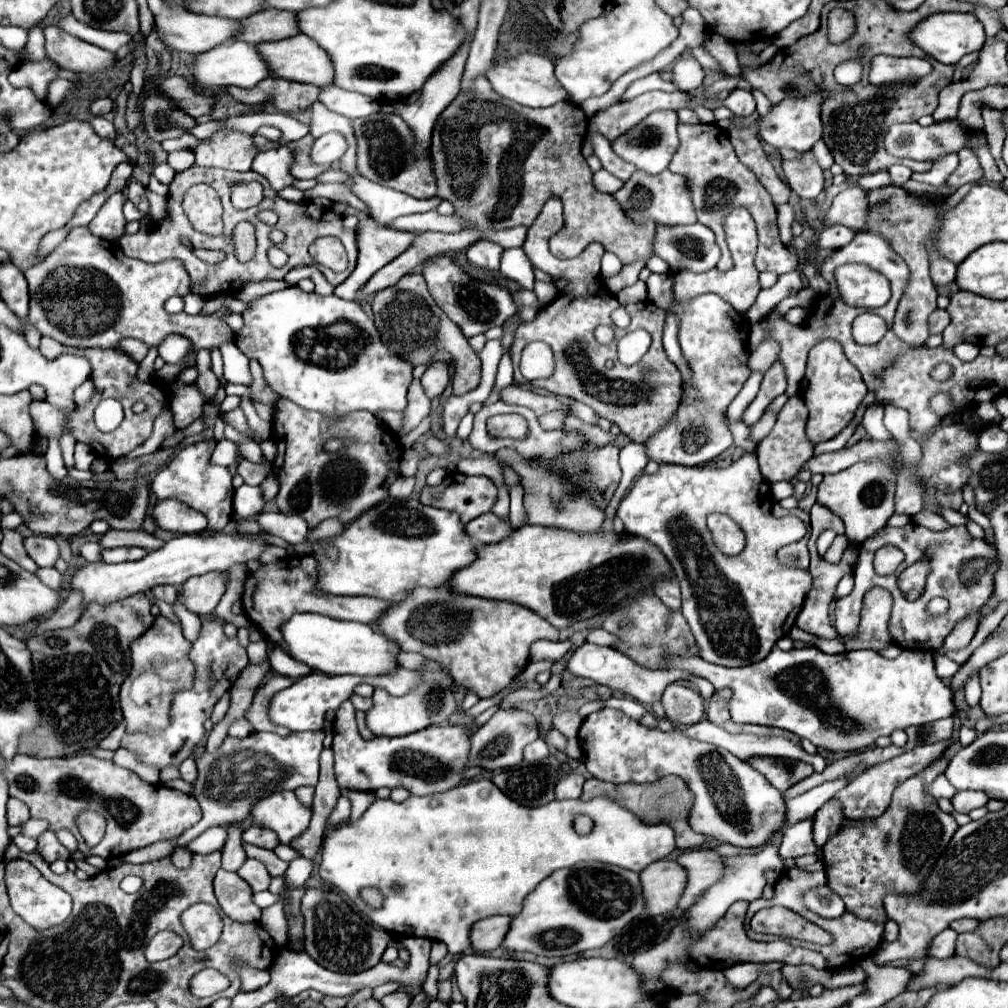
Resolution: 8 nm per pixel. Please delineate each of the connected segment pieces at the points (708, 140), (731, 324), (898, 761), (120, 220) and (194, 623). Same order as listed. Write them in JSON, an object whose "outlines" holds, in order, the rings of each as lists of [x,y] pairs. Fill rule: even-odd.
{"outlines":[[[[679,123],[679,139],[681,145],[669,165],[673,173],[679,173],[687,179],[687,187],[691,191],[691,199],[697,211],[697,221],[707,225],[715,237],[721,250],[721,258],[717,264],[720,271],[727,271],[733,267],[732,256],[725,240],[724,220],[727,207],[749,207],[749,213],[753,215],[757,229],[759,229],[759,249],[757,249],[757,269],[759,271],[771,271],[777,275],[783,275],[797,267],[797,257],[789,255],[785,245],[779,239],[777,229],[777,209],[771,201],[771,195],[767,189],[755,179],[755,173],[739,163],[735,149],[727,137],[725,131],[721,131],[717,125],[685,125]]],[[[651,273],[647,279],[649,289],[649,301],[653,301],[657,307],[665,311],[673,311],[679,319],[679,345],[683,351],[683,357],[689,361],[693,371],[693,387],[701,395],[701,403],[695,403],[689,399],[689,395],[683,395],[681,407],[675,415],[675,419],[657,431],[647,443],[647,457],[657,463],[675,463],[675,465],[701,465],[717,455],[721,455],[725,449],[733,445],[733,435],[723,423],[723,413],[727,411],[729,403],[735,399],[735,395],[741,391],[743,383],[749,377],[747,367],[747,339],[749,339],[749,321],[745,315],[737,313],[725,299],[721,299],[715,293],[705,293],[695,299],[689,299],[687,303],[675,301],[673,293],[673,281],[675,273]]],[[[939,741],[939,743],[931,743],[931,745],[919,745],[911,751],[905,751],[885,763],[879,763],[867,771],[863,771],[861,775],[857,775],[853,781],[849,781],[849,785],[839,791],[835,797],[843,803],[843,811],[847,819],[865,819],[865,817],[879,817],[883,815],[883,811],[889,807],[891,803],[891,795],[895,791],[895,787],[903,781],[907,781],[909,777],[917,775],[919,771],[923,771],[925,767],[929,767],[939,755],[943,755],[947,749],[951,747],[951,741]]],[[[113,193],[103,207],[99,209],[99,213],[95,215],[95,219],[89,223],[89,229],[93,235],[101,237],[101,239],[109,239],[115,241],[119,237],[123,237],[125,233],[125,217],[123,217],[123,193]]],[[[179,601],[173,605],[173,611],[175,611],[175,615],[179,617],[179,621],[181,621],[181,625],[183,625],[183,633],[185,633],[185,637],[187,637],[189,641],[193,641],[193,637],[199,633],[201,619],[199,619],[195,613],[183,609],[183,605],[181,605]]]]}

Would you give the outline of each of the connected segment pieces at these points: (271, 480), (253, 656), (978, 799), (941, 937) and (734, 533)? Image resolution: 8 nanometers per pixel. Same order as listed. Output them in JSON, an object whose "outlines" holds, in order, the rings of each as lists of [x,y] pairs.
{"outlines":[[[[269,475],[269,477],[261,483],[261,487],[263,487],[263,495],[265,495],[265,499],[267,499],[267,501],[271,501],[271,499],[277,495],[279,483],[277,483],[275,475]]],[[[264,640],[250,643],[246,648],[250,663],[261,663],[268,658],[267,642]]],[[[959,791],[951,799],[957,813],[969,813],[975,807],[985,807],[987,801],[989,801],[989,797],[985,793],[981,793],[981,791]]],[[[945,929],[941,931],[935,941],[931,943],[931,949],[929,949],[929,955],[931,957],[937,957],[937,959],[945,959],[945,957],[951,957],[955,953],[955,941],[957,941],[957,931],[953,929]]],[[[713,513],[713,515],[709,515],[707,525],[713,533],[713,541],[719,551],[723,551],[727,555],[739,555],[743,551],[745,535],[743,535],[741,527],[731,517]]]]}

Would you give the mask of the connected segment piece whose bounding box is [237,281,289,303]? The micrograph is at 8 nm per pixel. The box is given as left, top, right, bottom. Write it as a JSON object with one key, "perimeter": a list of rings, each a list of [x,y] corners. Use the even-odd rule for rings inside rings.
{"perimeter":[[[255,281],[255,283],[247,283],[241,291],[239,291],[239,299],[245,301],[245,303],[251,303],[263,295],[269,295],[273,291],[279,291],[279,289],[285,289],[289,287],[287,281]]]}

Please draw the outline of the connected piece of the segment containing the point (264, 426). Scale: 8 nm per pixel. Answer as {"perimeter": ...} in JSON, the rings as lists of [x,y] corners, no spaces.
{"perimeter":[[[241,397],[241,407],[247,415],[247,421],[249,421],[249,427],[253,429],[253,437],[257,437],[257,441],[263,441],[263,439],[269,439],[271,437],[271,423],[269,421],[263,421],[251,401],[246,397]]]}

